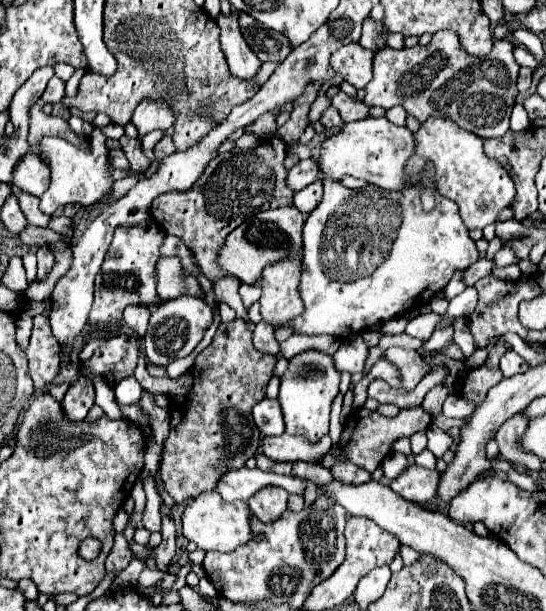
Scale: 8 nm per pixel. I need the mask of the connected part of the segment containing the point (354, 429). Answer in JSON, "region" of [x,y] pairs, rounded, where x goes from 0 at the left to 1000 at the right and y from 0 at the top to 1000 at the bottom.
{"region":[[[771,664],[753,668],[753,671],[734,671],[723,684],[705,684],[694,674],[676,674],[668,668],[658,668],[658,671],[650,671],[650,678],[643,678],[636,684],[632,700],[625,707],[625,720],[617,727],[610,727],[610,740],[621,740],[632,756],[647,756],[647,759],[683,773],[701,756],[701,750],[716,740],[716,727],[727,717],[753,714],[786,697],[789,697],[789,681]]]}

